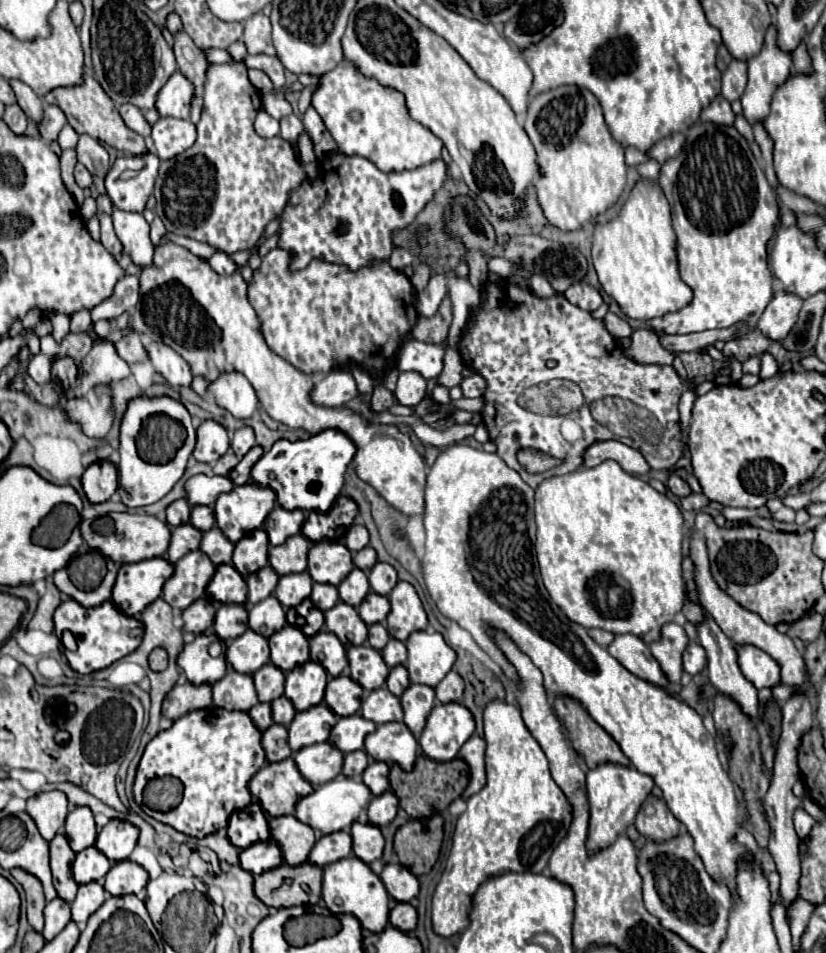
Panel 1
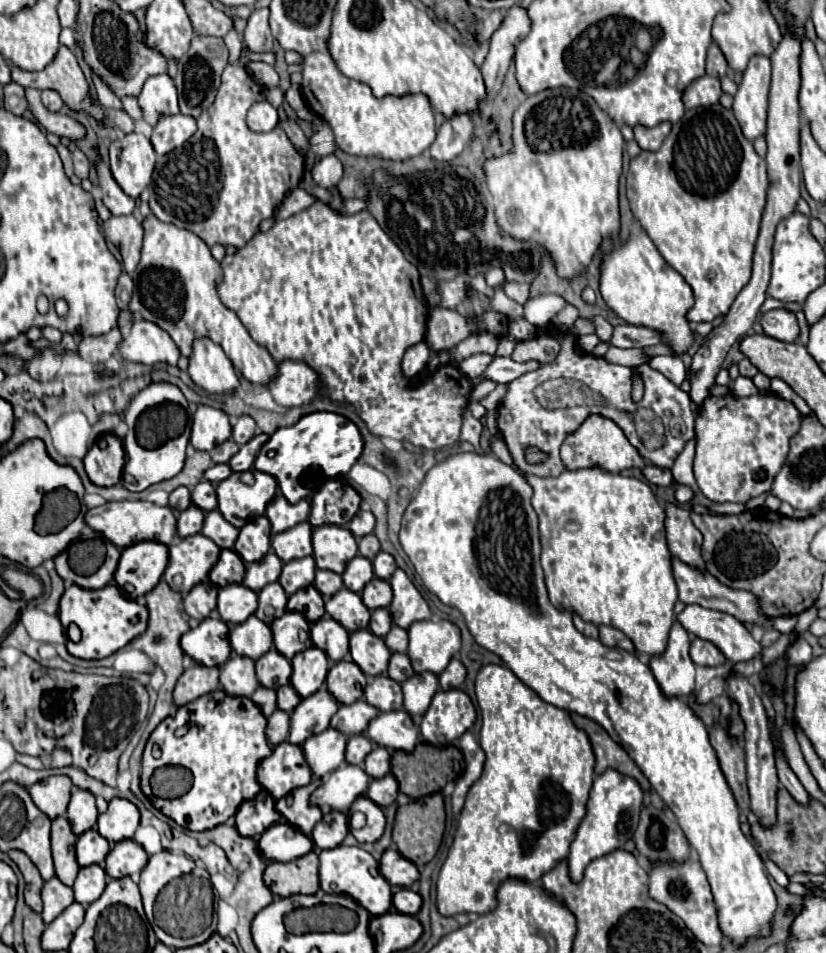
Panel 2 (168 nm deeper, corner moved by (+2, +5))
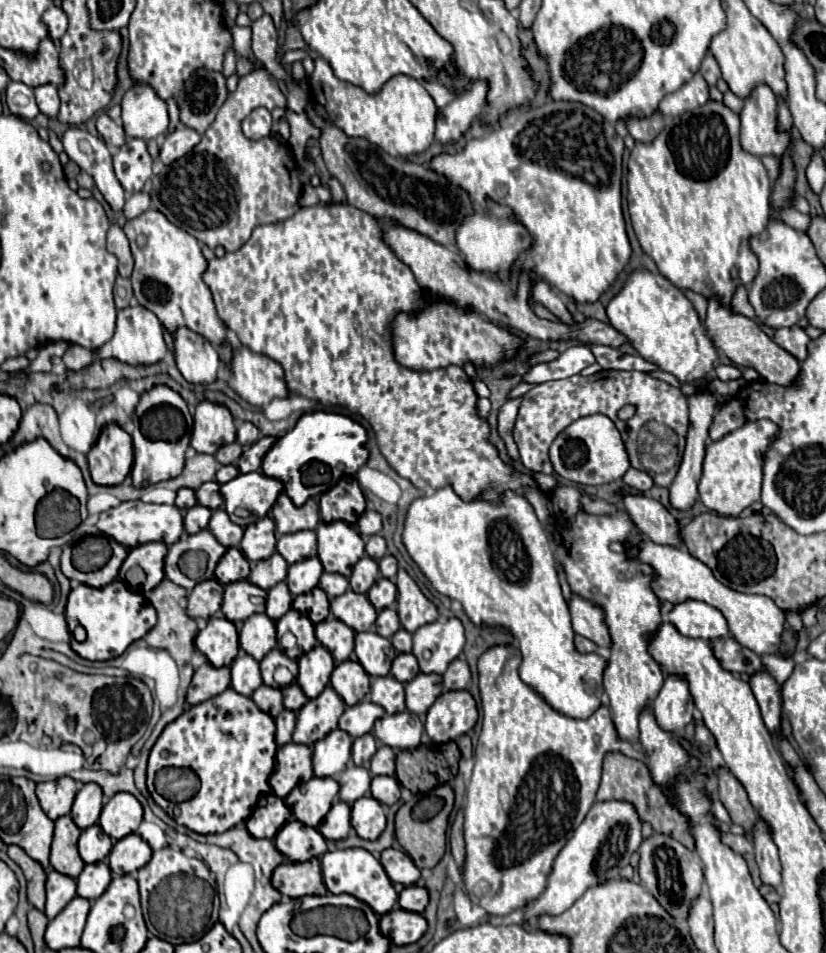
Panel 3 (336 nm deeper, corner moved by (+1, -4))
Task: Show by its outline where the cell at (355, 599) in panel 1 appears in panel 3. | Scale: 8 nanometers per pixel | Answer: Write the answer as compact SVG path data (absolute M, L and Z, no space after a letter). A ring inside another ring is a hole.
M364 556L360 558L360 562L354 566L352 576L350 576L350 588L358 594L366 594L370 590L370 586L380 578L378 572L378 564L376 560Z

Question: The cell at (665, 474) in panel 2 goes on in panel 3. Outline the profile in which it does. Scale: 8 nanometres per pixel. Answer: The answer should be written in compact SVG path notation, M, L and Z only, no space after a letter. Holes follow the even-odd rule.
M630 468L630 470L624 474L622 480L624 480L628 486L632 486L632 488L636 488L636 490L640 490L640 492L646 492L646 490L650 490L650 488L654 486L650 474L646 474L646 472L642 472L642 470L636 470L636 468Z

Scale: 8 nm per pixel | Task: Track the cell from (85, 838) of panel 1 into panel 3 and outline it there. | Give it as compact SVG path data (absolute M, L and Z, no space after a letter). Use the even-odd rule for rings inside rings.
M84 784L80 792L76 794L74 806L72 806L72 820L80 830L86 830L94 826L102 812L102 790L98 784Z

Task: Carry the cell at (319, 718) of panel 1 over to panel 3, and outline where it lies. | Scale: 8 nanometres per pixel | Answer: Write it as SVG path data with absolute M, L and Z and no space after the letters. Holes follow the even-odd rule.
M326 686L318 698L308 700L298 710L292 742L312 748L314 742L324 738L328 732L336 730L336 722L342 712L344 712L342 698L334 692L332 686Z

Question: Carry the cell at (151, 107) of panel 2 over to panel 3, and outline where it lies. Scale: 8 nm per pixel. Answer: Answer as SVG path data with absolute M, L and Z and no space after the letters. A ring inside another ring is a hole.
M134 84L122 98L122 122L126 134L134 138L164 136L170 126L168 106L152 86Z

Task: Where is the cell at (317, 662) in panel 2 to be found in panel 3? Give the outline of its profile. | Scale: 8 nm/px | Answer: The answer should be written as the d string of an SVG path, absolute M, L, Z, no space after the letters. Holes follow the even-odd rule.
M314 646L308 654L298 658L300 674L296 682L300 684L306 698L316 698L324 686L330 682L334 670L334 658L324 646Z

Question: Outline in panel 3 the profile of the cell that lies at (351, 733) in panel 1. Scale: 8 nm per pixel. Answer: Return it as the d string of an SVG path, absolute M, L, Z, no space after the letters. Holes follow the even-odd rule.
M358 702L354 706L346 706L338 728L348 732L352 738L364 736L368 732L372 732L372 726L378 718L382 718L386 712L382 706L376 706L372 702Z

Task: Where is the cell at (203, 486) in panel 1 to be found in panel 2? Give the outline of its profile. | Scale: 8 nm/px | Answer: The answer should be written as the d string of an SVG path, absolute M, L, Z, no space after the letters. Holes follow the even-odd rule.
M221 463L221 465L213 465L211 469L207 469L205 479L207 479L207 481L211 481L211 483L219 483L219 481L227 479L231 473L233 473L233 471L231 471L231 467L229 467L227 463Z

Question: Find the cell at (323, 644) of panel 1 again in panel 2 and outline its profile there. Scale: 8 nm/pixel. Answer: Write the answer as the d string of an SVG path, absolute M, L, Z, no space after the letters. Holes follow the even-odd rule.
M323 617L311 625L311 639L331 661L341 661L349 653L349 631L331 617Z

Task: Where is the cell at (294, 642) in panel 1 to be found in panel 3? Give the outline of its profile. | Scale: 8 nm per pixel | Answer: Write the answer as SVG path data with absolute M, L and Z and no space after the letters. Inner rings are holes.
M290 610L286 612L278 622L276 622L276 632L278 632L278 640L286 634L292 632L296 636L296 646L292 650L284 650L284 654L292 660L298 660L302 654L306 654L308 650L312 650L316 646L316 636L314 636L314 626L310 622L310 618L306 618L304 614Z

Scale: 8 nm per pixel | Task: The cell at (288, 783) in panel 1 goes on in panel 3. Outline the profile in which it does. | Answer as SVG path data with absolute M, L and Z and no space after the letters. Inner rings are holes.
M288 742L276 752L276 768L270 776L270 788L278 798L286 798L300 782L314 778L312 752L304 744Z

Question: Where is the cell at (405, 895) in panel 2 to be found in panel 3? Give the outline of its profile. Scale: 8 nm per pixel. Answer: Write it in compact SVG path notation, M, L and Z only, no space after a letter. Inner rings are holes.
M406 886L398 896L398 904L402 910L422 914L428 904L428 892L426 888L420 888L420 886Z

